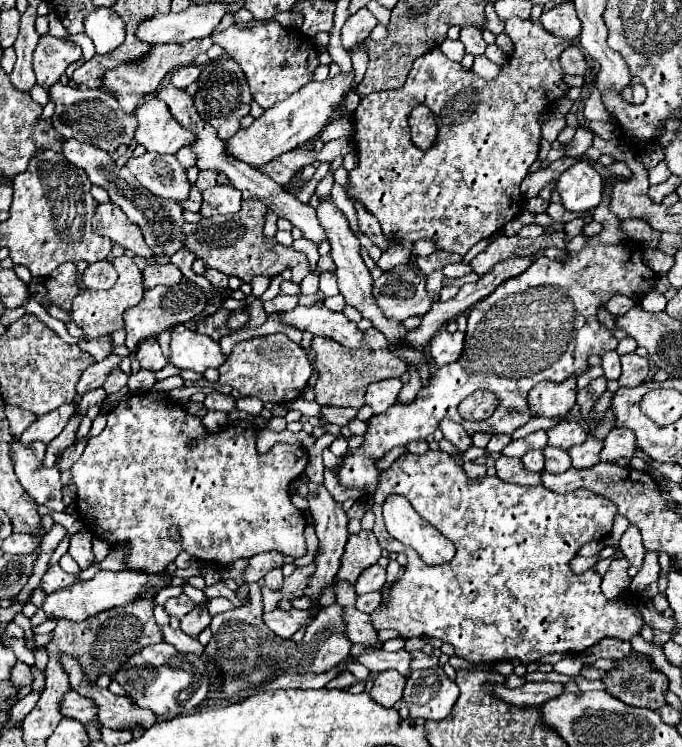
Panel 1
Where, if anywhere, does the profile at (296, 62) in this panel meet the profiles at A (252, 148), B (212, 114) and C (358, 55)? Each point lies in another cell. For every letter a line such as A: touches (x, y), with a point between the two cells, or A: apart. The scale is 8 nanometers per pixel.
A: touches (289, 95)
B: touches (244, 73)
C: apart

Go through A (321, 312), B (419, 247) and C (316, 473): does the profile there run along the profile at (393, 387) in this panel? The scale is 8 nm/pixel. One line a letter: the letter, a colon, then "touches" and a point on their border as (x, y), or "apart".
A: apart
B: apart
C: apart

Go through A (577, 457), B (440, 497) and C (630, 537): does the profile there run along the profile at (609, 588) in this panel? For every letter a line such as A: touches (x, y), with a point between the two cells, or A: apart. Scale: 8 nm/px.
A: apart
B: touches (604, 594)
C: touches (626, 559)

